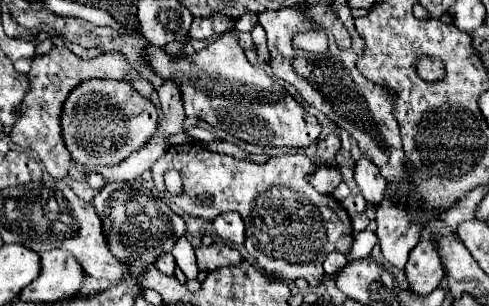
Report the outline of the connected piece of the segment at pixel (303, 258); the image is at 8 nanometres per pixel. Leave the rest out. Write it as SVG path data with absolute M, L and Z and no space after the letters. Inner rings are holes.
M174 145L158 165L162 167L152 167L158 191L168 193L164 179L158 179L162 171L176 169L180 173L184 191L172 199L186 213L208 221L220 213L240 213L246 225L244 247L272 279L306 279L310 287L318 287L324 279L322 261L326 255L332 251L350 255L352 251L352 221L348 211L332 195L322 195L312 187L310 175L318 169L318 163L308 155L280 155L264 165L256 165L196 145L184 147L180 153L180 145ZM204 195L212 201L202 203L200 197Z

